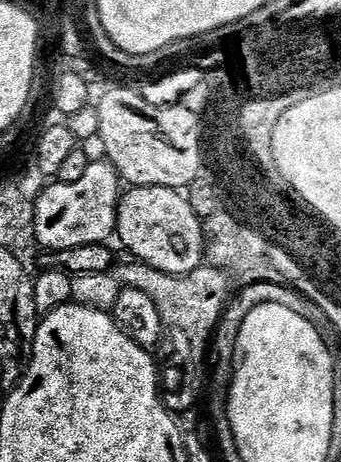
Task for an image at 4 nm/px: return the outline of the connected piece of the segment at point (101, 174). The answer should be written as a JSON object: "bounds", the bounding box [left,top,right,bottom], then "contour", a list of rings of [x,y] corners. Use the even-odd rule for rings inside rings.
{"bounds":[31,162,123,253],"contour":[[[90,162],[87,173],[83,173],[83,177],[74,183],[50,182],[36,199],[35,206],[32,208],[31,235],[34,235],[43,246],[50,247],[50,252],[56,253],[71,250],[73,247],[104,244],[109,241],[109,238],[111,240],[114,238],[117,230],[117,204],[120,203],[123,194],[123,180],[112,162],[104,162]]]}

